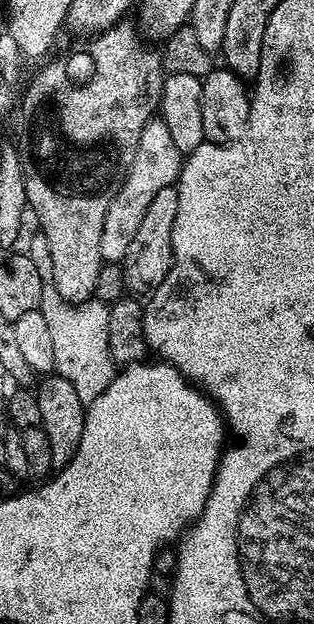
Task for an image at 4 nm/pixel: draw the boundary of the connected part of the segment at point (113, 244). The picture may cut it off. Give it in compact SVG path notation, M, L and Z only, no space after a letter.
M154 118L143 126L139 134L139 142L135 150L135 158L131 162L129 171L125 173L125 180L117 192L117 197L111 202L107 210L107 218L103 222L103 234L101 235L101 258L105 262L121 262L127 254L127 246L139 227L139 222L147 213L152 198L164 187L176 185L181 175L183 153L179 146L171 139L167 131L165 121Z

